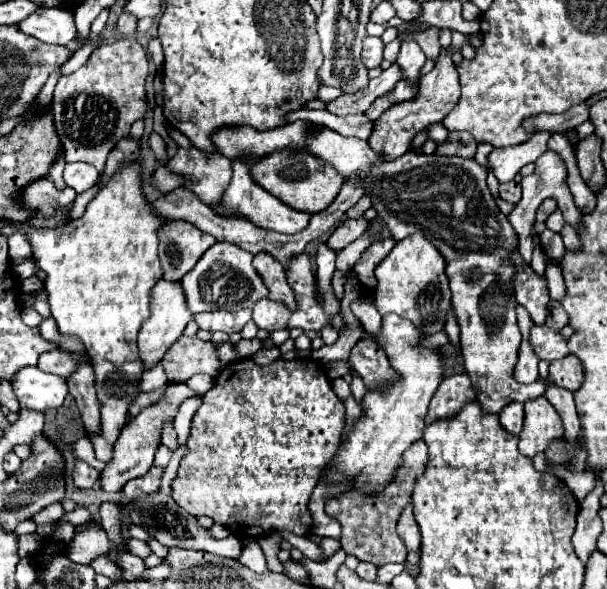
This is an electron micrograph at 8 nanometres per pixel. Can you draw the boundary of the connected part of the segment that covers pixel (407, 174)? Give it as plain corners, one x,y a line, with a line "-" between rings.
295,121
269,131
257,131
249,125
219,127
211,133
211,143
227,159
265,157
275,151
305,151
333,165
345,179
353,173
359,175
361,183
365,179
365,193
369,197
377,195
377,215
395,241
421,231
443,255
453,295
451,307
461,329
463,365
481,409
485,413
499,413
511,401
523,403
543,395
545,385
541,381
531,385
511,381
521,343
513,289
517,265
511,261
519,237
487,189
487,167
479,165
475,159
443,157
437,153
417,155
415,151
387,161
381,153
375,153
367,141
345,137
329,127
311,125
307,121

